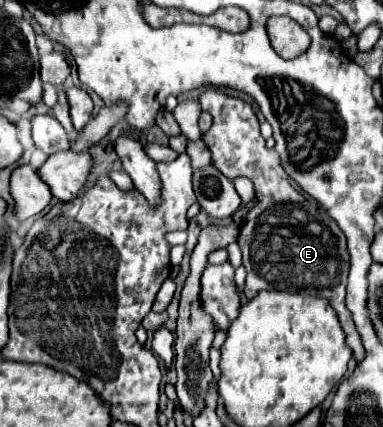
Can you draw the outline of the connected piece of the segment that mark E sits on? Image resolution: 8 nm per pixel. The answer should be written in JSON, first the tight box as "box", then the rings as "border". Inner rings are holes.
{"box":[200,90,364,362],"border":[[[206,90],[200,96],[200,104],[204,106],[204,112],[210,112],[214,118],[212,128],[202,134],[202,140],[212,154],[212,164],[230,180],[246,176],[254,182],[254,196],[258,202],[246,214],[238,236],[242,264],[248,272],[244,286],[246,298],[254,298],[260,290],[288,290],[304,296],[326,298],[338,312],[346,344],[354,350],[354,358],[360,362],[364,358],[364,348],[352,322],[352,314],[344,304],[350,266],[346,236],[336,222],[328,218],[312,198],[304,196],[300,186],[282,170],[278,154],[266,150],[258,118],[248,102],[218,90]]]}

